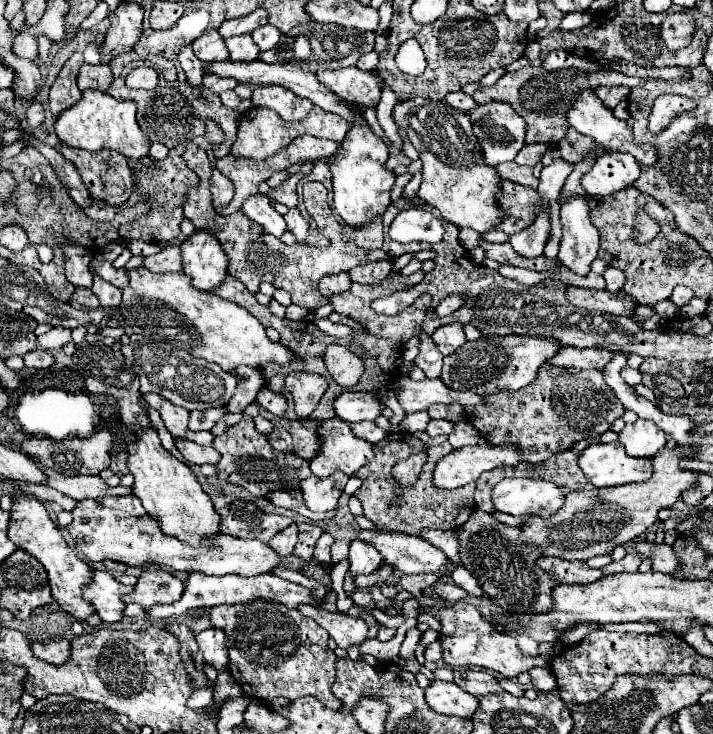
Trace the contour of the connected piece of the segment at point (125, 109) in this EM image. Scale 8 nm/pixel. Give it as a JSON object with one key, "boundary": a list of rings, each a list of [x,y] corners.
{"boundary":[[[100,90],[82,92],[80,102],[76,106],[70,106],[68,110],[64,110],[54,126],[56,126],[56,134],[58,134],[60,142],[64,142],[70,148],[82,148],[88,152],[108,148],[108,150],[120,152],[120,154],[136,158],[136,160],[144,158],[150,148],[148,136],[144,136],[144,132],[140,130],[140,126],[136,122],[136,104],[120,102]]]}

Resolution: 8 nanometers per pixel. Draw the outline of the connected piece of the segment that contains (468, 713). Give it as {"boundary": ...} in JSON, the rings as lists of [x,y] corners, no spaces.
{"boundary":[[[434,680],[432,686],[426,688],[426,702],[438,714],[460,718],[472,718],[478,708],[478,700],[472,694],[464,692],[454,682],[440,680]]]}

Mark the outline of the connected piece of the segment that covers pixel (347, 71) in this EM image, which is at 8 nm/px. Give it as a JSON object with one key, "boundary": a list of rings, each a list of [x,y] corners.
{"boundary":[[[356,66],[318,70],[318,80],[344,100],[358,106],[376,106],[380,100],[380,78],[376,72],[362,72]]]}

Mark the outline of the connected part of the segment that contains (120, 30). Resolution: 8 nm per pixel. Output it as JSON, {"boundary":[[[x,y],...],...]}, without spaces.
{"boundary":[[[120,4],[114,16],[116,18],[112,18],[112,24],[104,36],[104,42],[100,44],[100,52],[120,56],[130,52],[138,42],[142,34],[144,10],[138,4]]]}

